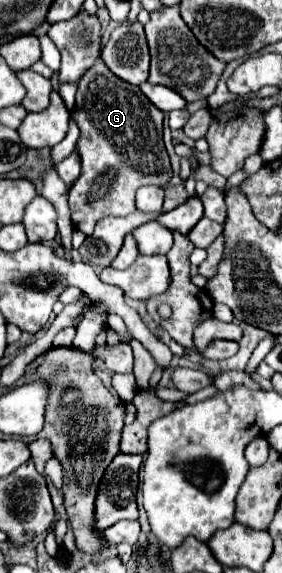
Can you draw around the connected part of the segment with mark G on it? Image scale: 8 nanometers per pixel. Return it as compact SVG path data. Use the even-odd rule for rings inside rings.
M102 60L84 72L76 92L82 172L68 192L74 228L88 236L100 218L132 214L136 210L134 196L140 186L166 186L172 180L172 166L162 142L162 120L164 112L158 110L138 86L114 76Z

